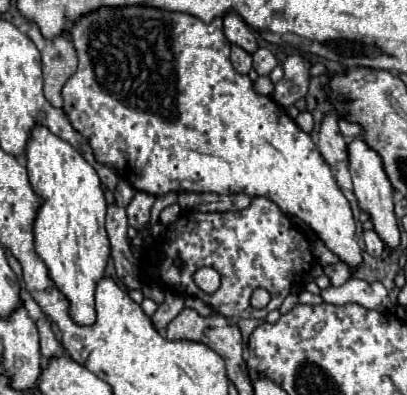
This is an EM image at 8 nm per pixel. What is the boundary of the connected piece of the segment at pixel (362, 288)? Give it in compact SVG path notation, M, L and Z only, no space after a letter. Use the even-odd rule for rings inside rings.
M351 277L345 285L341 287L327 287L321 291L321 299L331 305L345 305L345 303L359 303L365 309L375 309L375 311L391 311L391 301L387 297L387 289L375 281L367 283L361 279Z

